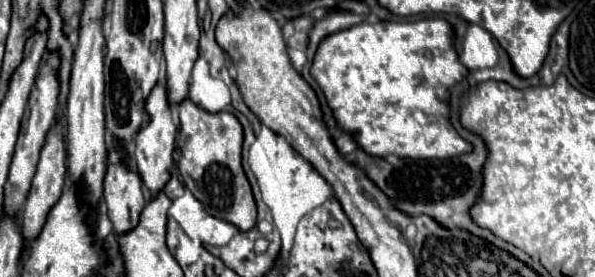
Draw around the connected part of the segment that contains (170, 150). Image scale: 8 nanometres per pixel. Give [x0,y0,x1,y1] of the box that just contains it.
[134,81,176,197]

